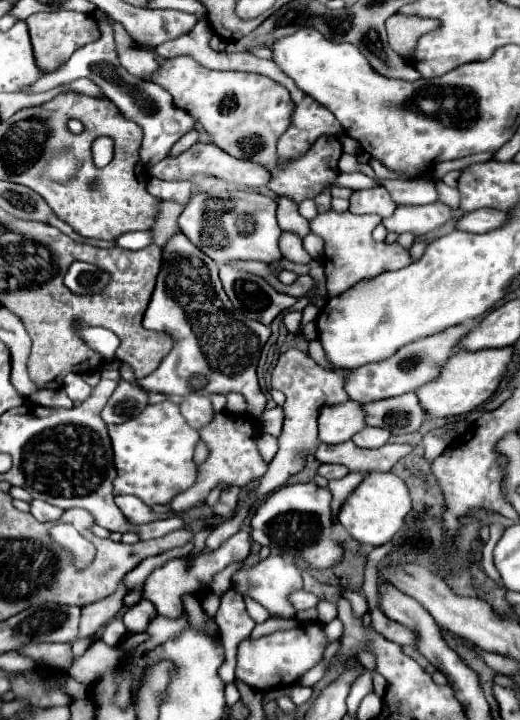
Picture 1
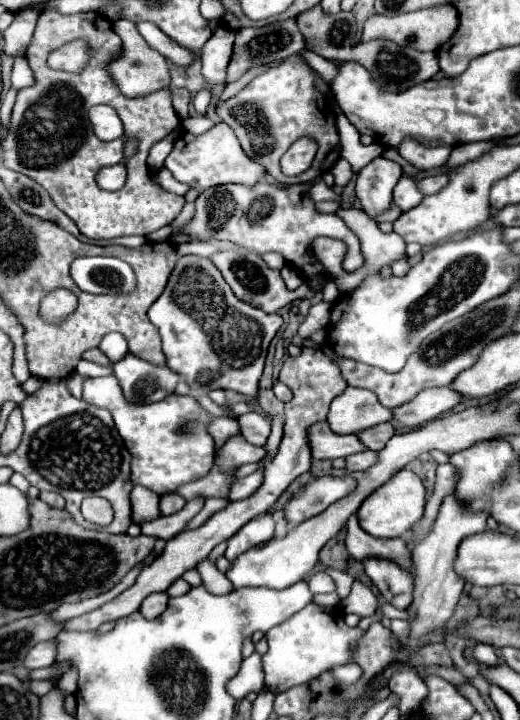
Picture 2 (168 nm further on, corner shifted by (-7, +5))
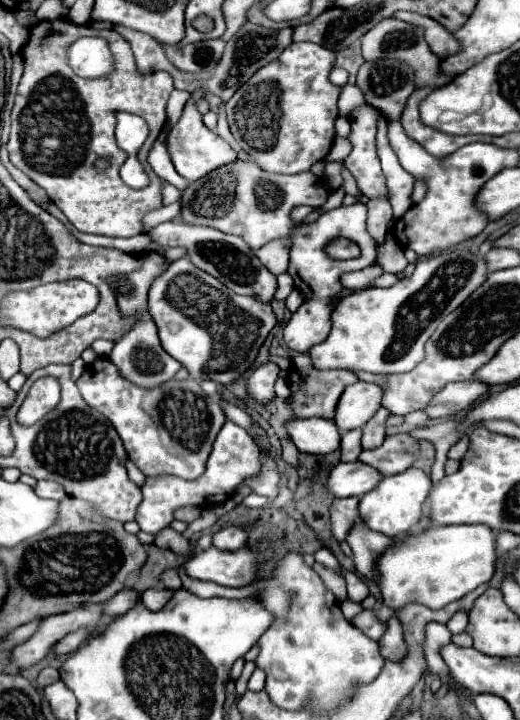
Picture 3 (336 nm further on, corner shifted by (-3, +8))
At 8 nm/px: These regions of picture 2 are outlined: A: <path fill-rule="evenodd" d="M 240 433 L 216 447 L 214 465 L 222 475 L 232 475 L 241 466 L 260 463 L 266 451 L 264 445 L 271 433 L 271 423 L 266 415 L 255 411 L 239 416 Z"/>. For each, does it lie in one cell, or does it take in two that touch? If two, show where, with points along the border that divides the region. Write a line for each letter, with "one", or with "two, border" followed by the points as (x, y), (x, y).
A: two, border (240, 432), (250, 443), (263, 445)

